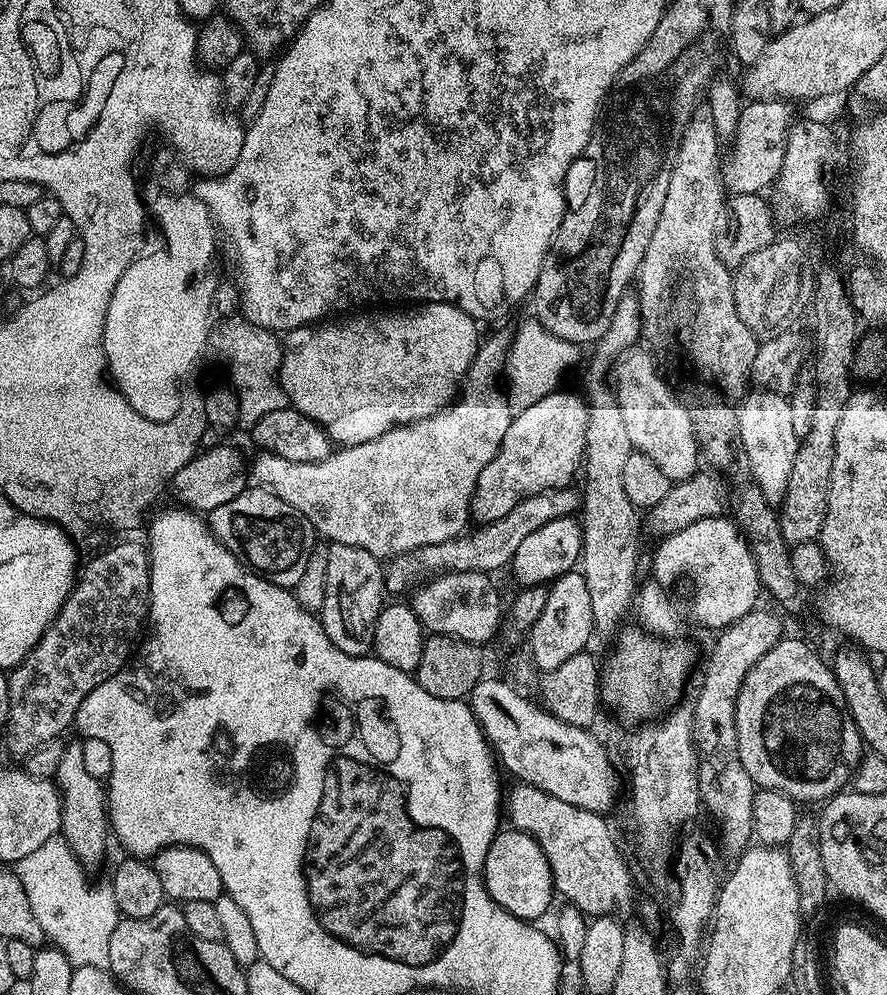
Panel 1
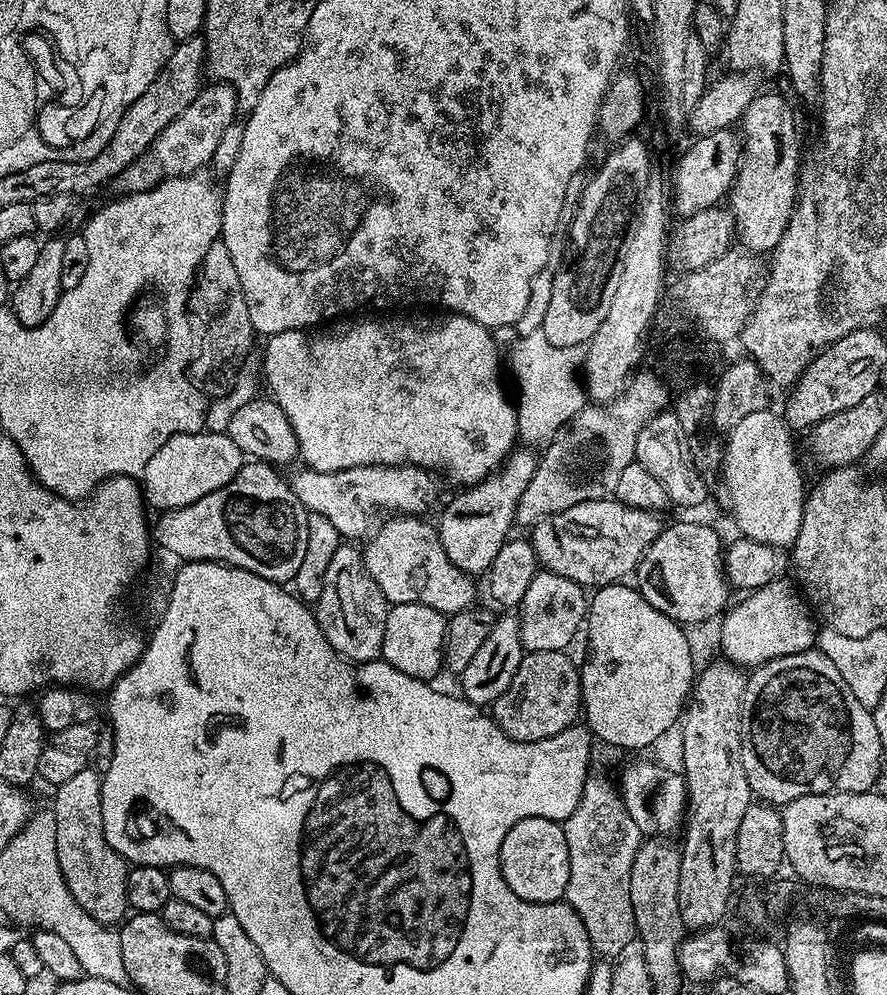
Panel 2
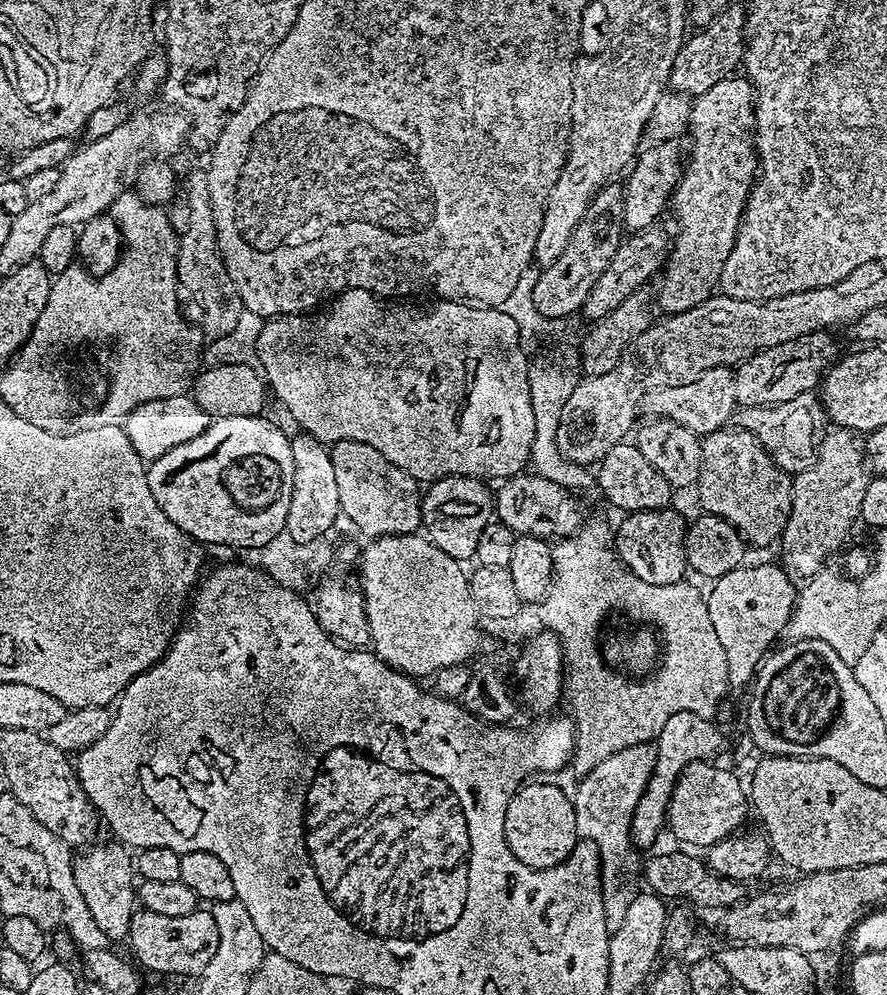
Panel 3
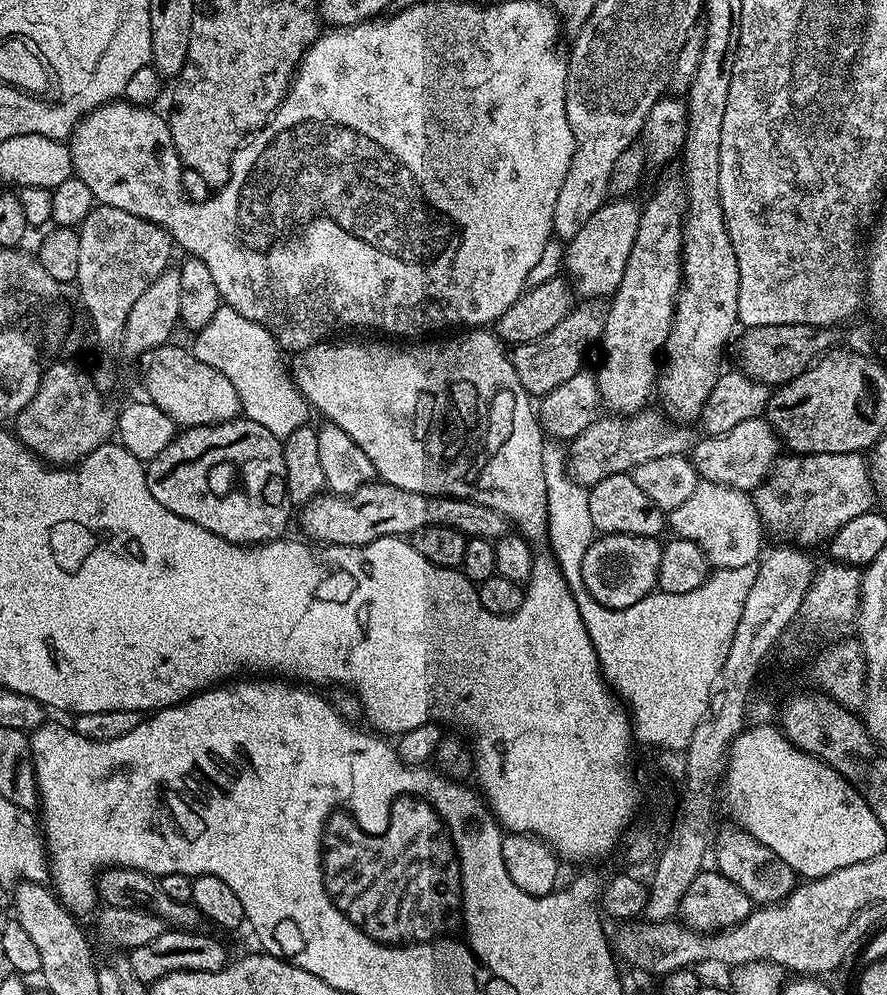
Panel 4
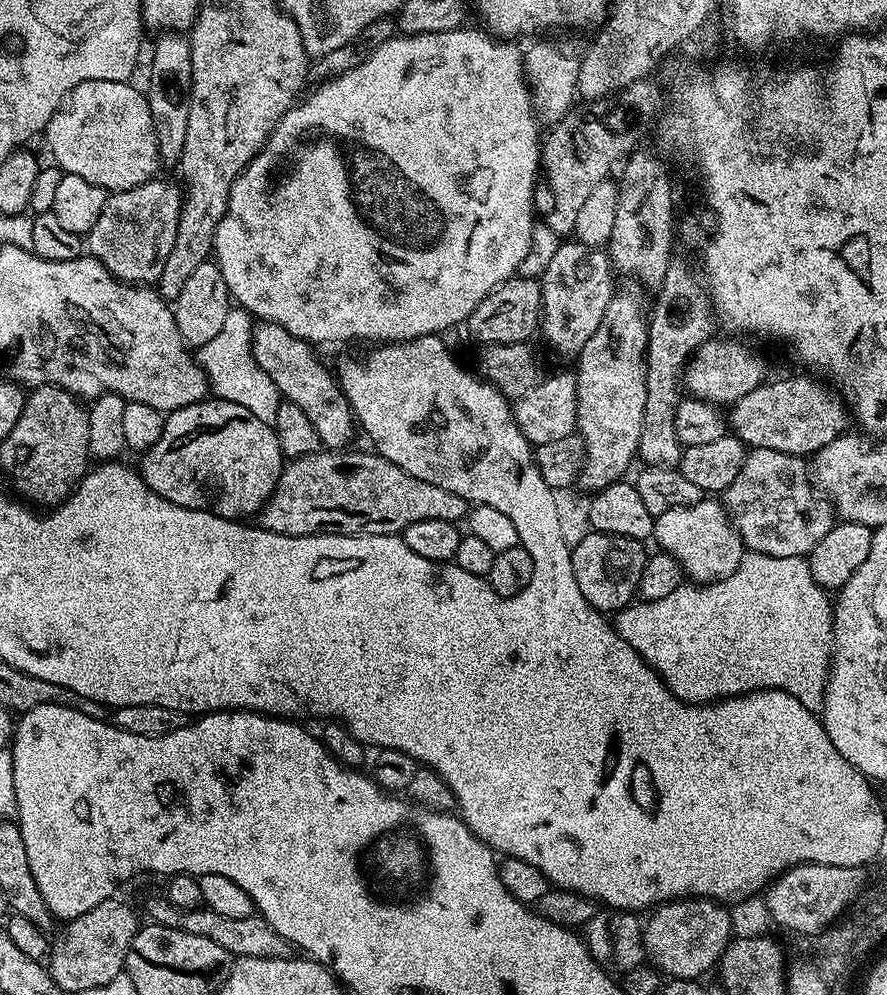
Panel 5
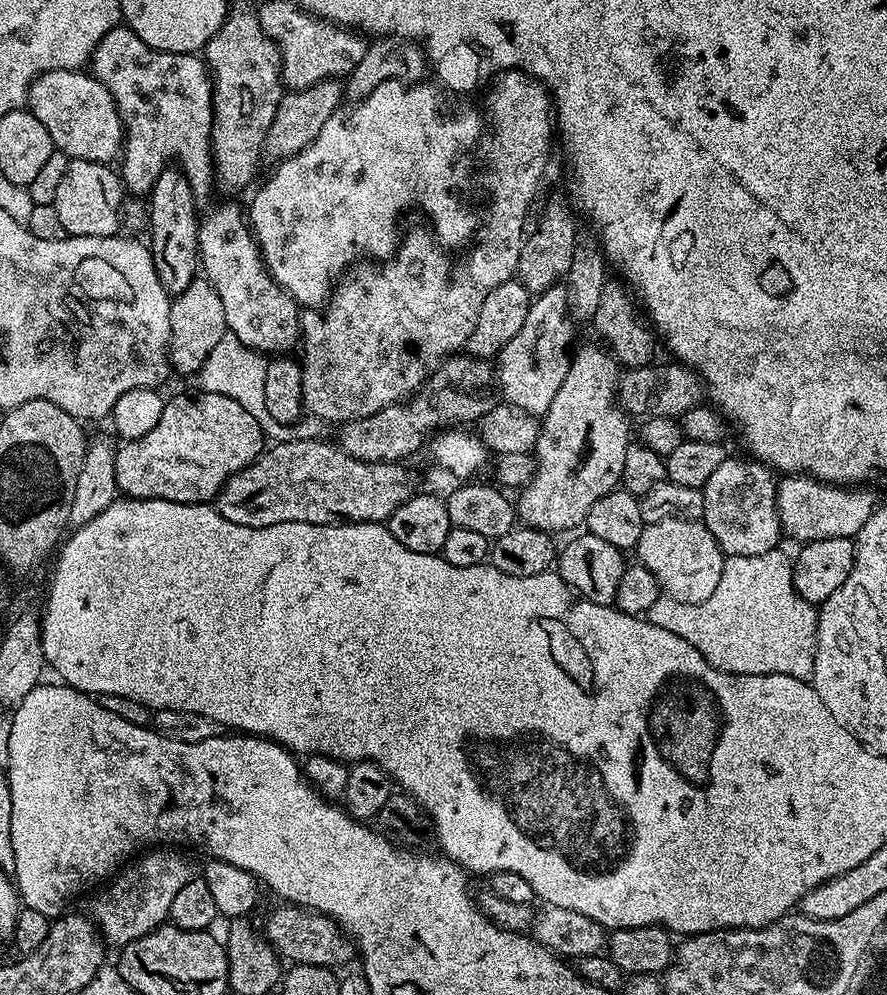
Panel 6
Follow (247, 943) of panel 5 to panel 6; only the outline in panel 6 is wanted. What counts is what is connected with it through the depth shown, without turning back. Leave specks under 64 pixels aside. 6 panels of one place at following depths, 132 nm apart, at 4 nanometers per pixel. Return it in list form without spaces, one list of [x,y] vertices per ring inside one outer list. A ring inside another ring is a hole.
[[[280,906],[268,916],[262,927],[262,935],[272,945],[277,956],[292,964],[314,964],[323,968],[335,969],[336,964],[344,964],[353,959],[354,945],[331,916],[323,912],[313,912],[299,906]]]

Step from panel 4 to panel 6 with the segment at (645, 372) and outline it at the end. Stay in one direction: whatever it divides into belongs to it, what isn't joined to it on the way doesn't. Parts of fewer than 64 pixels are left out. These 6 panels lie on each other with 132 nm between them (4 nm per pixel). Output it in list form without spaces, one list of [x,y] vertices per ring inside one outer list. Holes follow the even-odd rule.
[[[603,347],[597,348],[580,348],[575,349],[572,357],[572,365],[570,370],[566,370],[566,379],[562,381],[558,394],[554,394],[554,402],[550,402],[550,410],[544,413],[539,421],[539,432],[537,434],[537,442],[534,449],[535,459],[538,461],[535,474],[530,478],[530,482],[519,493],[520,500],[515,501],[517,517],[527,527],[537,528],[549,534],[557,534],[556,532],[564,532],[567,528],[576,528],[585,523],[590,514],[590,506],[594,506],[594,502],[598,502],[598,498],[602,498],[607,492],[617,491],[620,479],[622,478],[622,466],[626,463],[626,450],[630,443],[628,437],[629,417],[618,403],[618,365],[611,355]]]

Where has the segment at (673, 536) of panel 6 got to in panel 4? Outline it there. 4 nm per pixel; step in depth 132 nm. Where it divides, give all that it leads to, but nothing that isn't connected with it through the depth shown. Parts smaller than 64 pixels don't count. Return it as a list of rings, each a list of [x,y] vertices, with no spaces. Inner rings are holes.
[[[701,480],[694,494],[682,502],[682,506],[667,513],[666,524],[673,528],[682,540],[694,542],[706,554],[713,569],[737,568],[756,564],[761,559],[760,543],[766,540],[766,533],[760,523],[760,515],[751,495],[737,488]]]

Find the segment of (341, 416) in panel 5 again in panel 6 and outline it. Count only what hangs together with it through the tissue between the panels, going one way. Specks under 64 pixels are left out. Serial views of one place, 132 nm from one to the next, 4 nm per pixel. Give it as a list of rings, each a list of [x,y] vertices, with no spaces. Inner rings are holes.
[[[220,204],[199,225],[202,272],[222,300],[227,331],[258,353],[291,353],[291,348],[302,340],[301,309],[295,298],[268,273],[245,209],[236,204]]]

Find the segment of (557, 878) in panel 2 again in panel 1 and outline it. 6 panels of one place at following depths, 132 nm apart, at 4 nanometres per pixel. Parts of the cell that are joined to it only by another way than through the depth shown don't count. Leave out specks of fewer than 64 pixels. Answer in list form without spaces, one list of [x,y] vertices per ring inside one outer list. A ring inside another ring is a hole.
[[[511,826],[497,831],[486,850],[484,885],[490,898],[494,898],[498,906],[520,920],[529,922],[539,921],[539,916],[546,915],[552,904],[552,896],[554,897],[550,862],[546,862],[542,846],[538,846],[538,842],[530,834],[519,832]]]

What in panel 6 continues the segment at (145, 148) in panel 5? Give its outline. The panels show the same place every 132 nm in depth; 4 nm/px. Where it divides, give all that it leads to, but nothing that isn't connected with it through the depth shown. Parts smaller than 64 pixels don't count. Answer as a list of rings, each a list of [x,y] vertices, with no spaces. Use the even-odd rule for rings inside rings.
[[[75,68],[50,70],[37,76],[28,88],[26,108],[34,114],[34,118],[38,118],[38,122],[42,122],[42,126],[46,126],[52,139],[53,149],[66,153],[69,160],[89,160],[99,164],[108,164],[121,155],[124,147],[124,124],[120,121],[114,98],[110,90],[106,90],[106,86],[102,86],[102,82],[98,82],[87,71]]]

